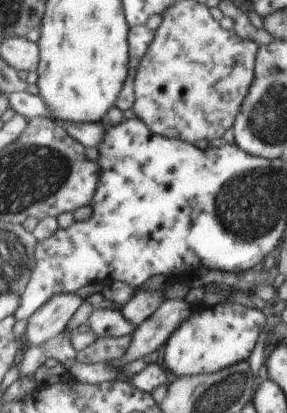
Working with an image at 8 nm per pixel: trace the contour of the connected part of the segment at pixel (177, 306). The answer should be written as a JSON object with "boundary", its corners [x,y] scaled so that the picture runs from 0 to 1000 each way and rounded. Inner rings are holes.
{"boundary":[[[596,724],[582,726],[502,780],[491,782],[477,799],[460,809],[460,826],[453,840],[446,843],[443,857],[425,872],[411,877],[397,874],[387,879],[387,886],[429,886],[436,879],[449,874],[467,874],[470,869],[495,869],[495,864],[516,864],[516,860],[530,860],[544,845],[557,845],[557,840],[575,840],[578,828],[592,821],[592,814],[627,785],[662,768],[662,760],[676,751],[690,751],[690,738],[683,748],[676,748],[669,738],[655,743],[655,734],[638,726]]]}

